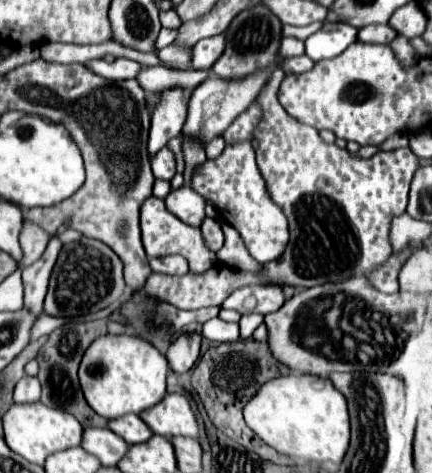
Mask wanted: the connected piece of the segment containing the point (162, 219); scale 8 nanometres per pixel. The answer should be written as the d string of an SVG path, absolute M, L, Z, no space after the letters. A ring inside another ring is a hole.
M153 195L147 197L145 203L141 205L141 235L143 235L143 247L145 247L149 259L173 255L173 253L183 255L189 261L189 271L195 275L209 271L217 263L217 253L205 245L201 229L179 221L173 213L167 211L163 199L157 199Z

